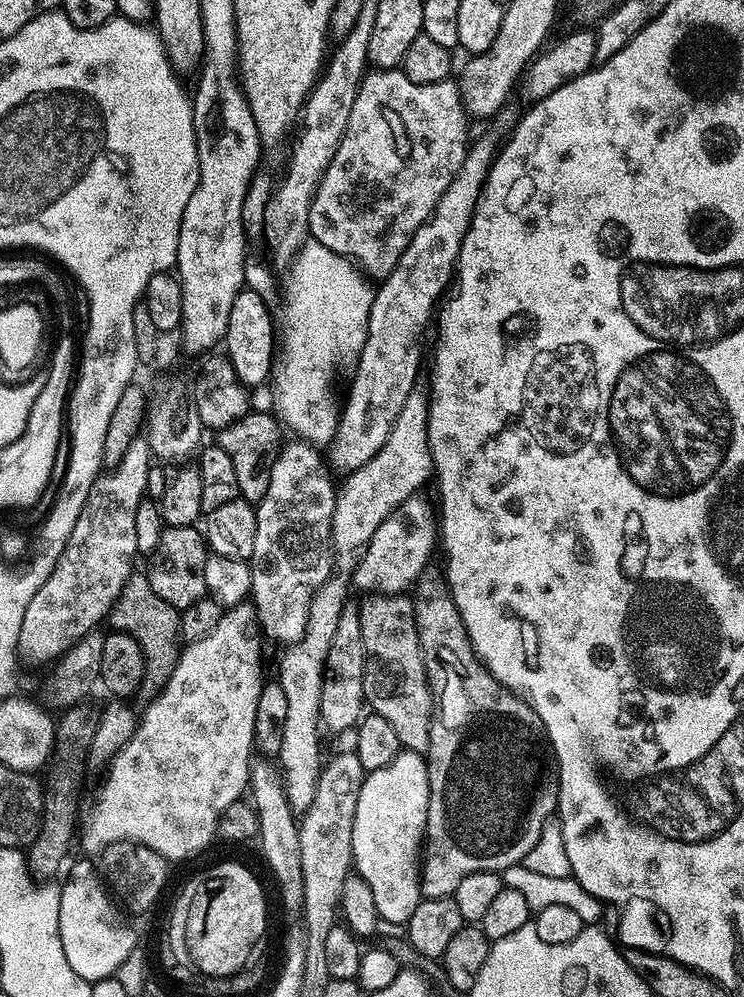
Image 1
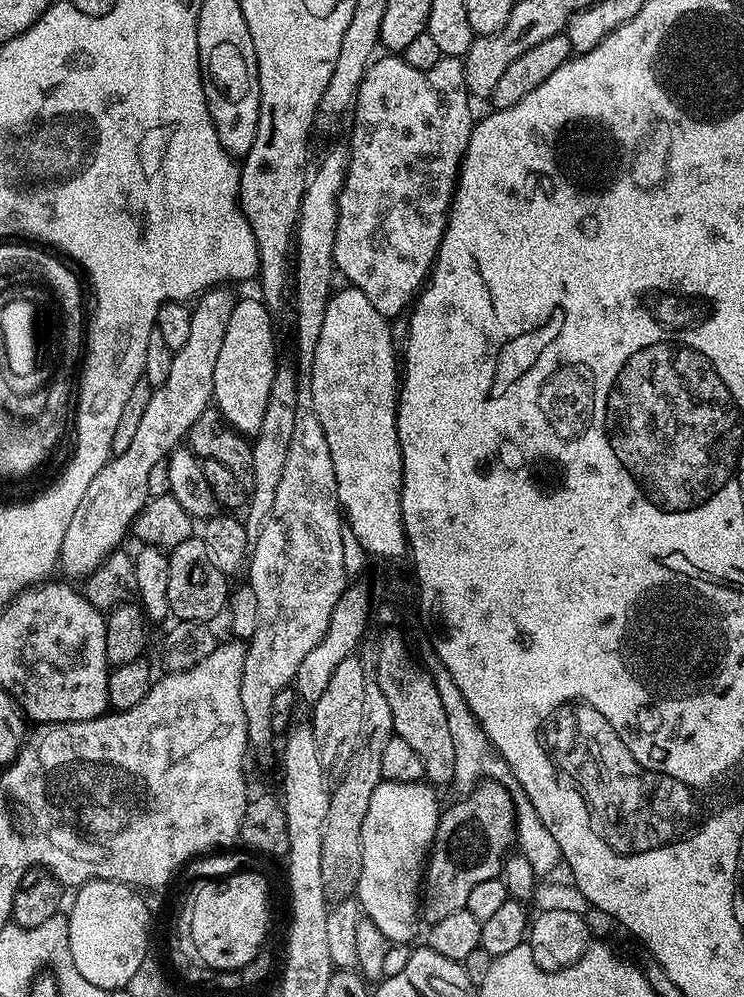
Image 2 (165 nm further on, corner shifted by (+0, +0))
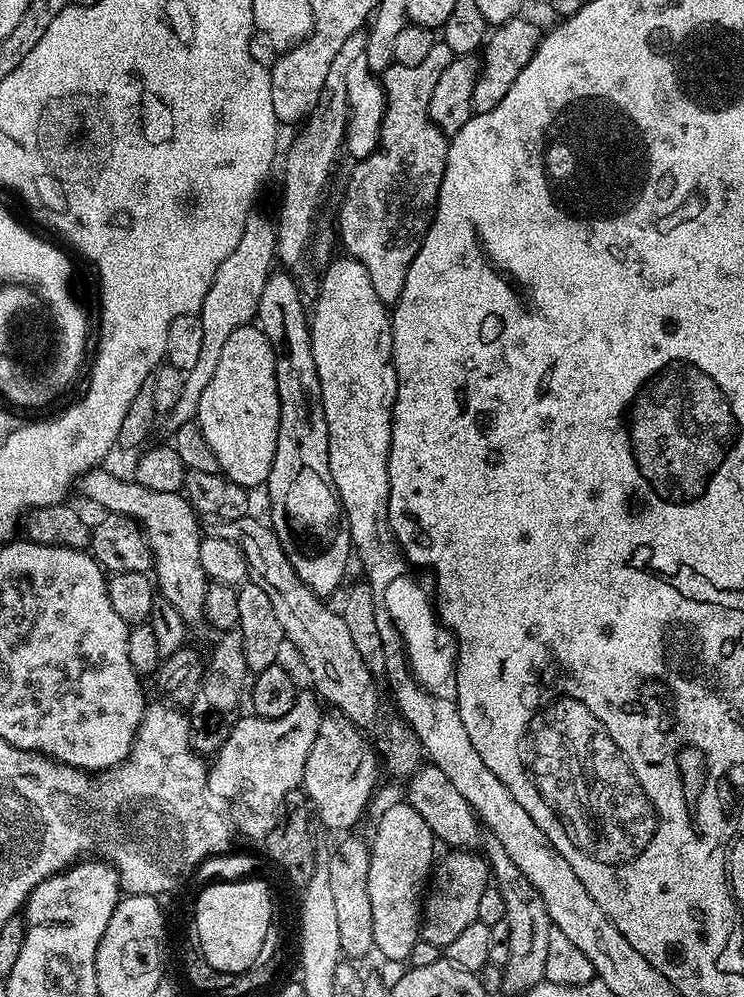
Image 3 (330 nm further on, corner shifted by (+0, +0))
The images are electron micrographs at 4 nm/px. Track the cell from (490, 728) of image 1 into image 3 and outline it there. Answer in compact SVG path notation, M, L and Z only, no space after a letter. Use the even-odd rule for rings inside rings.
M452 850L444 861L435 865L422 900L422 919L420 921L420 939L431 942L443 950L476 921L478 901L482 890L490 886L490 869L487 859L472 850Z

